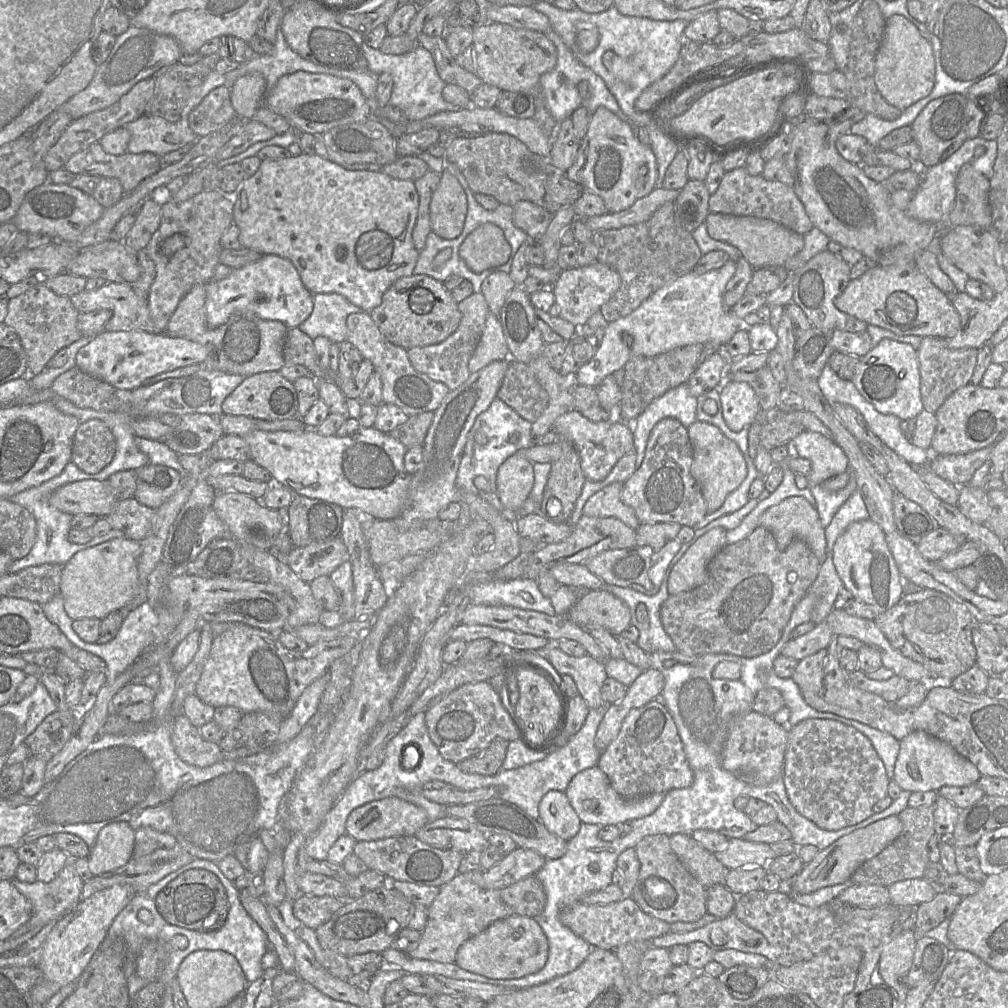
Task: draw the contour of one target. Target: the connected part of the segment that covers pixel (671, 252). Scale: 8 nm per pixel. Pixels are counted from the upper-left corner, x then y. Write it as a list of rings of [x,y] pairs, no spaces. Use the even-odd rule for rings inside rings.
[[[674,202],[664,203],[645,222],[619,229],[595,231],[592,241],[598,249],[597,260],[617,271],[621,278],[619,289],[600,309],[608,323],[629,315],[656,290],[693,271],[702,256],[692,233],[675,223]]]

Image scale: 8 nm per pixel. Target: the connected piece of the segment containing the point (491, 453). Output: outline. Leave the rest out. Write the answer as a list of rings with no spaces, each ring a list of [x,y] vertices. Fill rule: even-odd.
[[[496,397],[487,410],[480,413],[468,434],[467,442],[461,457],[456,487],[463,493],[480,495],[504,515],[504,507],[497,493],[497,473],[502,463],[520,449],[530,448],[537,443],[531,435],[532,423],[522,418],[504,401]],[[482,431],[488,437],[486,444],[478,444],[474,437],[476,432]],[[477,476],[485,477],[490,485],[490,491],[481,491],[476,488],[474,479]]]

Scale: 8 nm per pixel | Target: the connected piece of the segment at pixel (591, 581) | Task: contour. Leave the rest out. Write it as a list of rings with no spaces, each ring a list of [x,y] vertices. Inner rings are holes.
[[[562,563],[549,571],[559,585],[566,585],[577,591],[598,590],[605,584],[583,564]]]

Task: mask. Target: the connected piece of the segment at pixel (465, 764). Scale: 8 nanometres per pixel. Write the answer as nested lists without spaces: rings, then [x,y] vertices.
[[[496,738],[488,747],[476,755],[456,763],[464,773],[490,776],[501,770],[506,757],[509,741]]]

